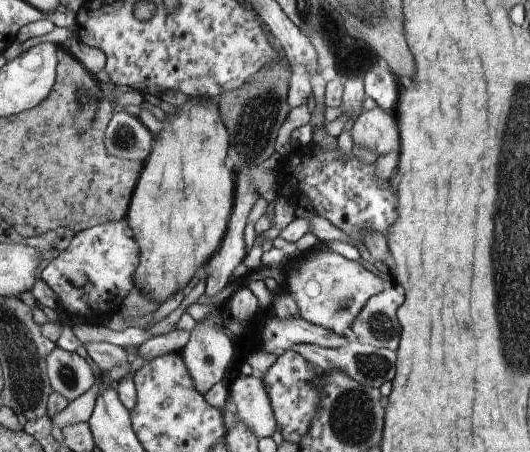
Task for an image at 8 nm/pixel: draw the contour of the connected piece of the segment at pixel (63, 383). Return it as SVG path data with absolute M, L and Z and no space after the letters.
M57 347L47 357L46 364L52 393L61 393L69 401L81 397L95 385L89 363L75 352Z

